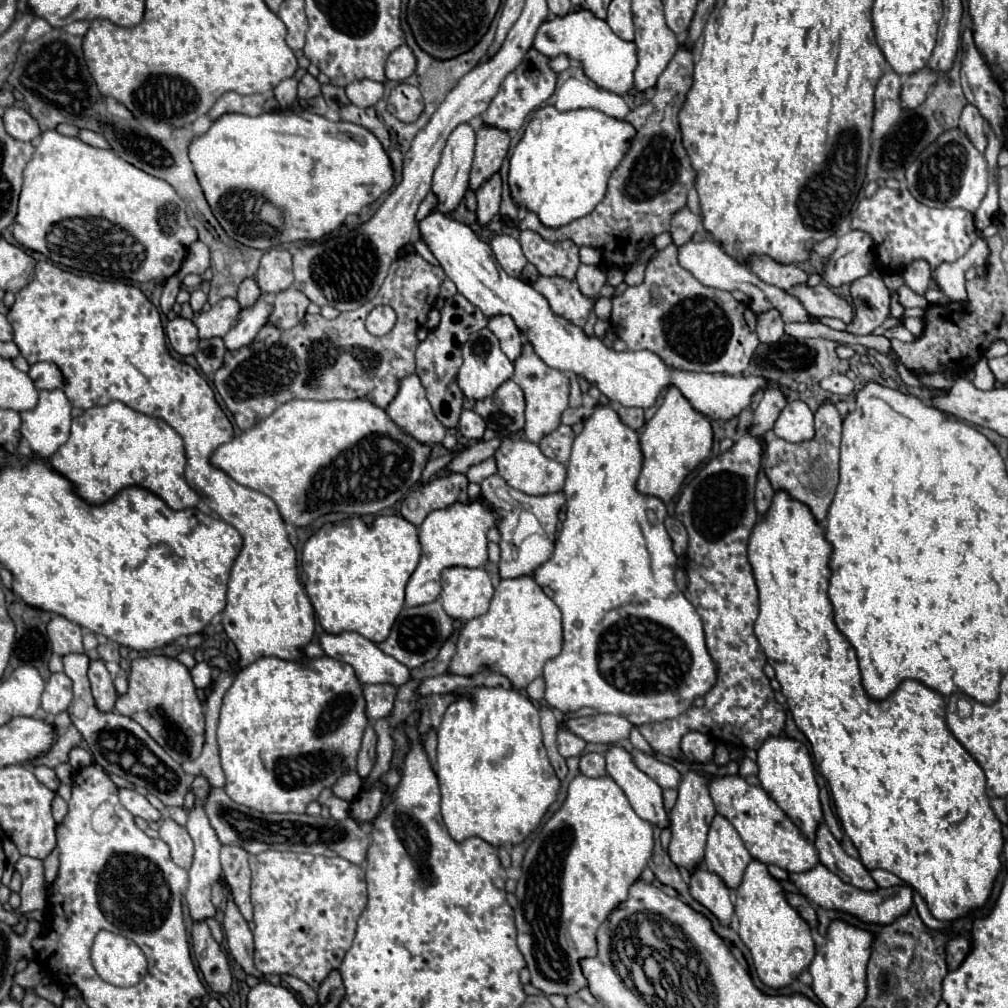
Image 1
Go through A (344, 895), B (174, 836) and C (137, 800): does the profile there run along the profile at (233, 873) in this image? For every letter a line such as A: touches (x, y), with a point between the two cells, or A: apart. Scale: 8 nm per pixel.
A: touches (249, 887)
B: apart
C: apart

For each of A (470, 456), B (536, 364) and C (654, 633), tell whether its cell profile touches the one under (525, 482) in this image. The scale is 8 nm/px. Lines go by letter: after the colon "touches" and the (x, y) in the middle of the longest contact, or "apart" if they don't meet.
A: touches (498, 446)
B: touches (529, 440)
C: touches (565, 478)

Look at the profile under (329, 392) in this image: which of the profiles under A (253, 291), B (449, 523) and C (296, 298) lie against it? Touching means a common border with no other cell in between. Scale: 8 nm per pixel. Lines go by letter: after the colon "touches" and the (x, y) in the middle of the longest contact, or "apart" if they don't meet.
A: apart
B: apart
C: touches (287, 328)

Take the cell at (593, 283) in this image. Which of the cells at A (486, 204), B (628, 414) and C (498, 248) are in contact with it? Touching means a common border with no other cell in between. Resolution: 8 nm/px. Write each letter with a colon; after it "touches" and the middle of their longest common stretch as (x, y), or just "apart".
A: apart
B: apart
C: apart

